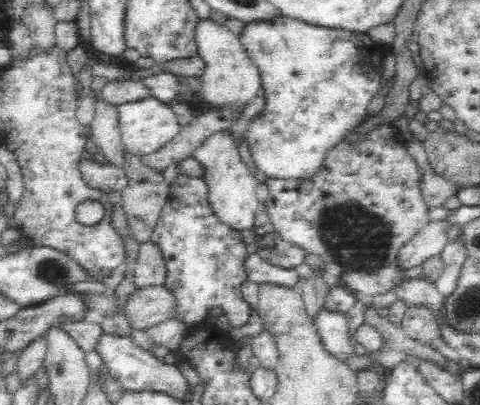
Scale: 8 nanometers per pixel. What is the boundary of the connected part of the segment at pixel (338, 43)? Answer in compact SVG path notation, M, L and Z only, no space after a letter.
M292 18L278 21L276 25L271 23L248 23L239 35L239 40L246 50L246 54L256 63L262 78L262 87L266 92L266 106L261 114L251 121L247 128L247 141L249 143L250 155L252 161L256 165L258 171L262 171L267 176L307 176L313 172L319 161L323 158L323 153L328 146L331 146L338 138L341 138L342 132L349 128L352 124L358 123L362 118L366 117L366 107L369 101L378 93L380 85L380 73L382 71L383 59L386 56L386 46L378 44L366 32L353 32L350 30L334 29L324 26L315 26L304 21Z

